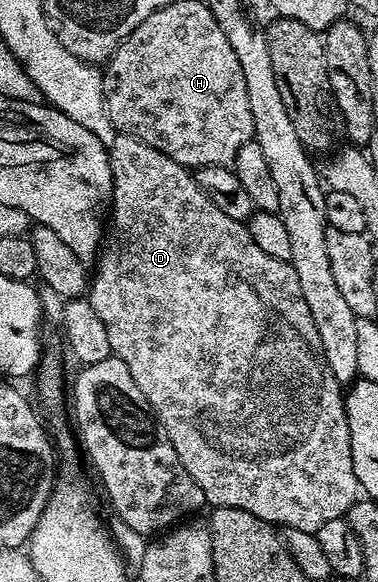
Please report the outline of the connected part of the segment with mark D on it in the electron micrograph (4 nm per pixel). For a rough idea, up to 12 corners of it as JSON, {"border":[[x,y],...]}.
{"border":[[108,145],[87,289],[206,505],[357,503],[288,260]]}

